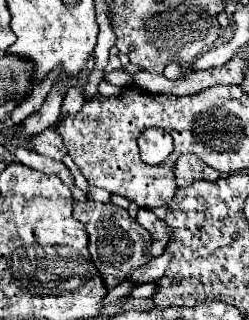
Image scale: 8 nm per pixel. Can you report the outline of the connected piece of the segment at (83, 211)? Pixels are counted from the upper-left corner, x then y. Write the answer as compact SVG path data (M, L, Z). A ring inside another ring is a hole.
M91 199L75 201L73 203L73 219L81 221L89 235L89 253L95 263L95 267L101 273L101 279L105 279L105 287L113 289L125 279L125 273L129 273L135 267L147 265L151 259L147 257L147 249L151 245L151 235L135 223L135 219L129 217L129 213L113 203L97 203Z

